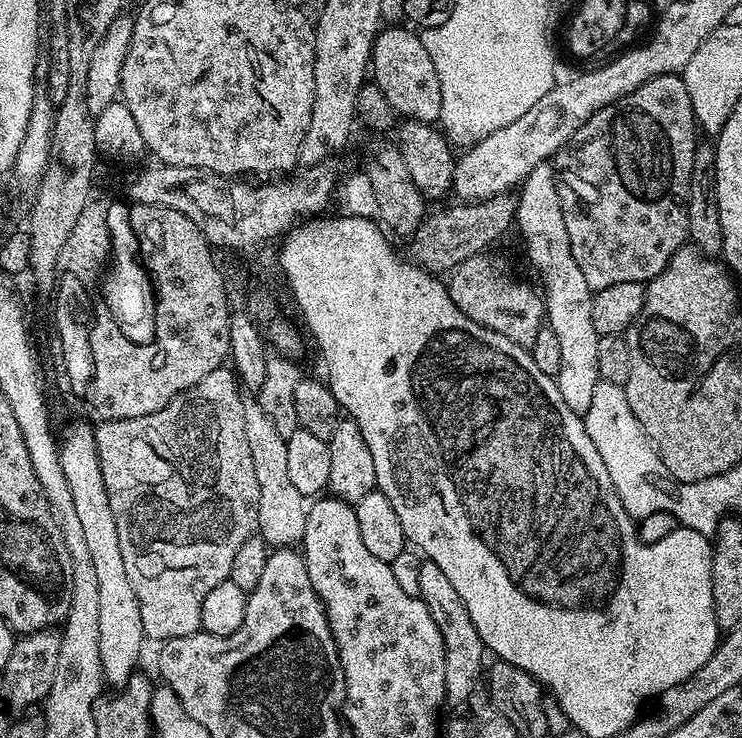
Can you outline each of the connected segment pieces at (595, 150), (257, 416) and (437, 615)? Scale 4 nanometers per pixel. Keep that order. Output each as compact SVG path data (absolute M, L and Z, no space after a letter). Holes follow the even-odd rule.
M673 74L654 76L650 82L638 86L638 90L618 98L618 102L599 108L568 141L559 157L561 160L556 173L556 180L560 184L558 194L562 198L562 218L566 218L566 234L570 234L570 254L574 254L574 262L578 262L578 267L582 269L582 274L586 277L586 286L590 286L593 293L601 292L606 286L618 286L618 282L644 284L658 274L662 274L662 270L666 270L670 258L679 248L685 247L688 240L686 203L691 180L691 167L694 166L694 152L698 145L696 136L698 137L698 125L690 106L690 94L686 94L683 79L679 75ZM626 190L642 190L648 194L648 198L640 198L640 192L626 192Z
M248 394L243 397L246 442L250 445L250 458L254 462L254 475L258 478L258 518L256 526L261 536L273 549L296 546L303 541L306 518L310 514L309 497L301 494L290 483L286 446L288 441L278 434L278 426L262 410L259 399Z
M425 559L418 570L419 585L421 586L420 599L424 601L426 610L438 622L438 630L442 630L442 642L446 646L446 690L444 695L447 703L464 704L468 700L468 695L476 688L476 683L481 683L486 672L486 649L478 630L474 628L474 622L462 602L458 598L458 590L454 590L442 571L442 566L438 566L433 560Z

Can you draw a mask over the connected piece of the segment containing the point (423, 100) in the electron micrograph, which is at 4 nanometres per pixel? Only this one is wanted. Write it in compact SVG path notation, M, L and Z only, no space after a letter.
M384 26L376 33L370 72L373 77L376 75L374 83L381 88L397 117L432 124L439 121L442 110L442 90L438 82L438 74L434 70L434 62L430 62L430 54L426 54L426 46L419 35L411 27L403 27Z

